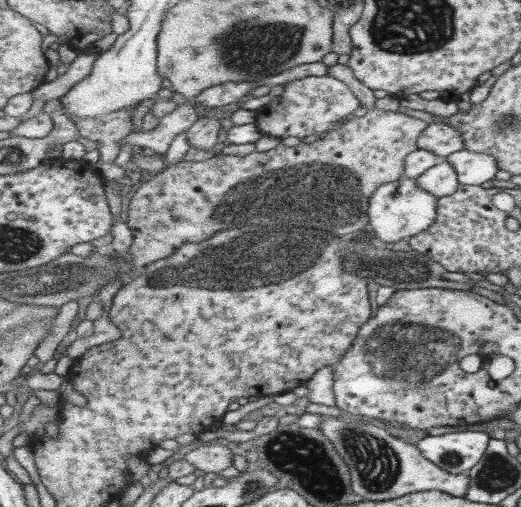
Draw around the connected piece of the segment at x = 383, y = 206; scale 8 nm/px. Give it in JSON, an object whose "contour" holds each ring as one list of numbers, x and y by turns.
{"contour":[[403,177,383,185,372,197,371,236,388,243,406,242,412,237,427,232,439,219,440,198,424,189,416,178]]}

